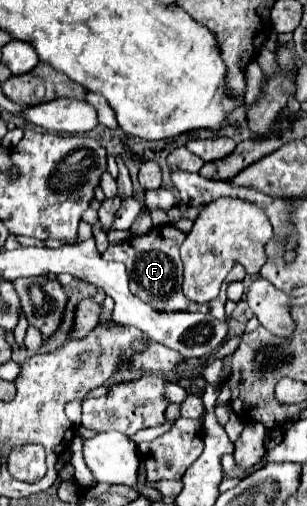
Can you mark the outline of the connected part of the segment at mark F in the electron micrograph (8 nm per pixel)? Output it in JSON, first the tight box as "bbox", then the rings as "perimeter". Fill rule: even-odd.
{"bbox":[102,224,246,320],"perimeter":[[[172,224],[166,226],[158,226],[152,228],[148,234],[142,236],[130,236],[128,240],[124,240],[118,246],[110,246],[102,258],[104,260],[118,260],[124,262],[126,272],[130,276],[130,290],[134,296],[138,296],[140,300],[144,300],[146,304],[150,304],[156,310],[186,310],[186,312],[210,312],[216,320],[226,320],[226,312],[224,312],[224,302],[226,302],[226,286],[232,280],[244,280],[246,272],[242,264],[234,264],[234,270],[230,270],[230,276],[224,280],[222,292],[220,296],[212,302],[212,304],[186,304],[182,290],[182,260],[180,260],[180,244],[184,240],[184,232],[178,230]]]}

